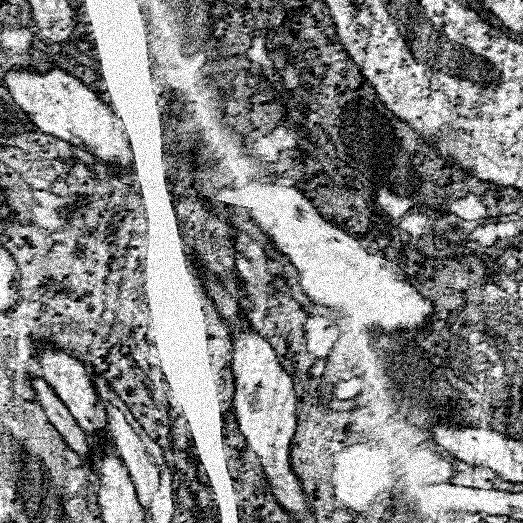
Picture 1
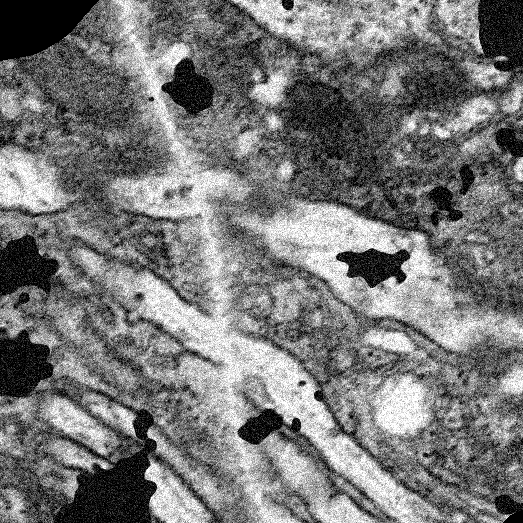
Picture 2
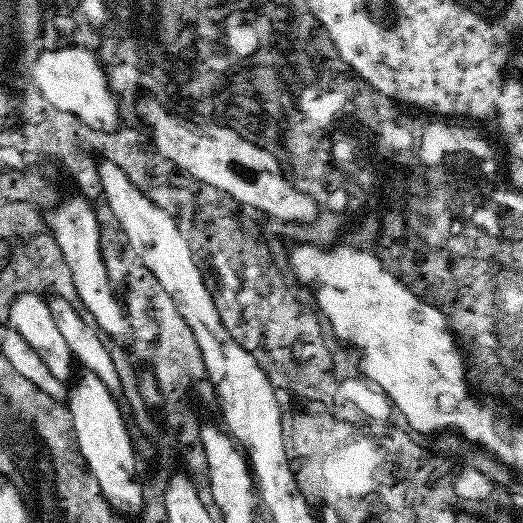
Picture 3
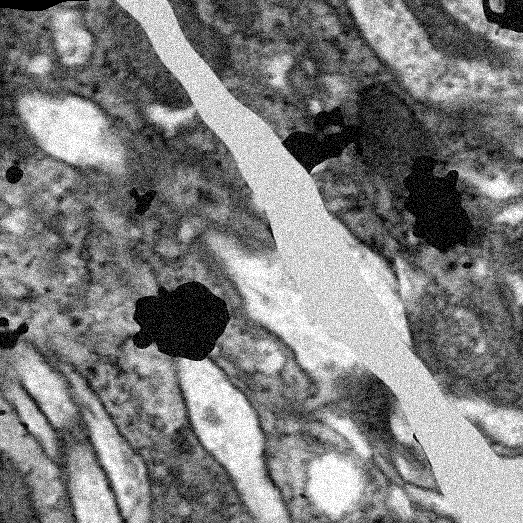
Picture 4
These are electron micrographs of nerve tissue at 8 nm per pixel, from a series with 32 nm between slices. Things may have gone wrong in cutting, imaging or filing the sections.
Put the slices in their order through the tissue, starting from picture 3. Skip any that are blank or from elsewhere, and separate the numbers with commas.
3, 2, 4, 1

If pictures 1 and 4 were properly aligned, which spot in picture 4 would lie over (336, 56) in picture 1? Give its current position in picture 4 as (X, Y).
(351, 43)

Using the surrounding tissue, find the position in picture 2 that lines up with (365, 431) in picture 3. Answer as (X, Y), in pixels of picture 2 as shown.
(400, 369)

